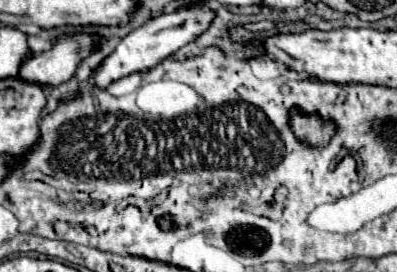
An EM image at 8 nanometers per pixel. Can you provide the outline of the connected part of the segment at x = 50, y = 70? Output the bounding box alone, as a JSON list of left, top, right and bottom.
[19,33,99,85]

